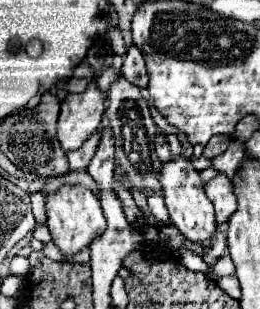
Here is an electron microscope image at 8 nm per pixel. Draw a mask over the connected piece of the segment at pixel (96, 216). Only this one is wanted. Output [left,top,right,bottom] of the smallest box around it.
[45,184,105,256]

